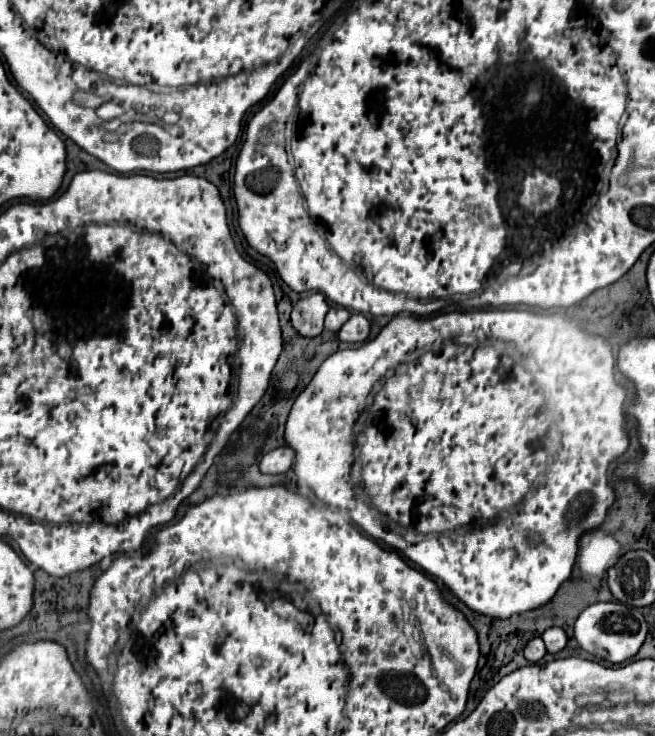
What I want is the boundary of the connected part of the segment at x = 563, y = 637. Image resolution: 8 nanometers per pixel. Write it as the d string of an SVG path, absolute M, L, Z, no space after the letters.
M557 626L545 630L541 638L543 638L545 648L547 648L549 654L561 652L561 650L565 648L565 644L567 644L567 634L565 634L565 630L563 630L563 628L557 628Z

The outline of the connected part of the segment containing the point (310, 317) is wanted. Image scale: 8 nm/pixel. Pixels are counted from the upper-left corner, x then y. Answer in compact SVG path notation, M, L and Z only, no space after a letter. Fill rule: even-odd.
M315 292L299 298L293 304L291 324L301 336L317 336L323 330L323 318L329 310L329 304L323 294Z

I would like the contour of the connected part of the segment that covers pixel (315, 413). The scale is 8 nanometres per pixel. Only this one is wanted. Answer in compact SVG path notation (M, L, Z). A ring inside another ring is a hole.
M519 304L519 305L520 305L520 309L519 309L519 310L506 310L506 309L501 309L501 308L488 308L488 309L479 309L479 310L471 310L471 312L449 312L449 314L439 314L439 316L435 316L435 318L425 318L425 320L423 320L423 318L415 318L415 316L395 316L395 318L393 318L393 320L391 320L391 322L389 322L389 324L387 324L387 326L385 326L385 328L383 328L383 330L381 330L381 332L379 332L379 334L377 334L377 336L375 336L375 338L373 338L373 340L367 340L367 342L363 342L363 344L361 344L361 346L359 346L359 348L357 348L357 350L349 350L349 348L347 348L347 350L339 350L339 352L335 352L335 354L333 354L333 356L329 356L329 358L327 358L327 360L325 360L325 362L323 362L323 364L321 364L321 366L319 366L319 372L315 372L315 376L313 376L313 378L311 378L311 382L309 382L309 384L307 384L307 388L305 388L305 390L303 390L303 392L301 392L301 394L299 394L299 396L297 396L297 398L295 398L295 404L293 404L293 408L291 408L291 412L289 412L289 416L287 416L287 422L285 422L285 446L289 446L289 448L291 448L291 450L295 450L295 460L293 460L293 474L295 474L295 480L297 480L297 484L299 484L299 486L305 486L305 488L309 488L309 490L311 490L311 492L313 492L313 494L315 494L315 496L317 496L317 498L319 498L319 500L321 500L321 502L325 502L325 504L327 504L327 506L333 506L333 508L339 508L339 510L345 510L345 512L347 512L347 514L349 514L349 516L351 516L351 520L353 520L353 522L363 522L363 520L369 520L369 522L377 522L377 524L379 524L379 530L385 530L385 532L387 532L387 534L389 534L389 536L397 536L397 534L395 534L395 532L389 532L389 530L387 530L387 528L385 528L385 526L383 526L383 522L391 522L391 524L397 524L397 526L401 526L401 528L413 528L413 530L415 530L415 532L417 532L417 534L423 534L423 536L429 536L429 534L439 534L439 536L437 536L437 537L436 537L436 538L430 538L430 540L423 540L423 542L419 542L419 544L415 544L415 546L403 546L403 548L399 548L399 546L395 546L395 544L393 544L393 548L395 548L395 550L399 550L399 552L403 552L403 554L405 554L405 556L407 556L407 558L409 558L409 560L411 560L411 562L415 562L415 564L417 564L417 566L421 566L421 568L423 568L423 570L425 570L425 572L427 572L427 574L429 574L429 576L433 576L433 578L437 578L437 580L439 580L439 582L443 582L443 584L445 584L445 586L447 586L447 588L449 588L449 592L451 592L451 594L453 594L453 596L455 596L455 598L457 598L457 600L461 600L461 602L463 602L463 604L465 604L465 606L467 606L467 608L469 608L469 610L473 610L473 612L477 612L477 614L481 614L481 616L489 616L489 618L495 618L495 620L505 620L505 618L511 618L511 616L513 616L513 614L523 614L523 612L529 612L529 610L537 610L537 608L541 608L541 606L545 606L545 604L547 604L547 602L549 602L549 600L551 600L551 598L553 598L553 596L555 596L555 592L557 592L557 590L559 590L559 586L561 586L561 584L563 584L563 582L567 582L567 580L569 580L569 578L571 578L571 574L573 574L573 566L575 566L575 562L577 562L577 554L579 554L579 538L581 538L581 534L585 534L585 532L589 532L589 530L595 530L595 528L599 528L599 526L601 526L601 524L603 524L603 522L605 522L605 520L607 520L607 514L609 514L609 510L611 510L611 508L613 508L613 504L615 504L615 500L617 500L617 494L615 494L615 486L613 486L613 482L611 482L611 476L609 476L609 468L611 468L611 464L613 464L613 462L617 462L617 460L619 460L619 456L623 456L623 454L625 454L625 452L627 452L627 450L629 450L629 434L627 434L627 428L625 428L625 422L627 422L627 400L629 400L629 392L627 392L627 388L625 388L625 386L623 386L623 384L619 384L619 382L617 382L617 378L615 378L615 364L613 364L613 360L611 360L611 344L609 344L609 342L607 342L607 340L605 340L605 338L603 338L603 336L597 336L597 334L589 334L589 333L588 333L588 332L586 332L586 331L584 331L584 330L583 330L583 324L581 324L581 320L579 320L579 318L573 318L573 316L569 316L569 314L561 314L561 308L537 308L537 306L527 306L527 304ZM377 384L379 384L379 390L377 390L377 394L375 394L375 406L377 406L377 404L379 404L379 412L383 412L383 422L379 422L379 428L377 428L377 426L375 426L375 424L369 424L369 426L367 426L367 424L365 424L365 422L363 422L363 420L365 420L365 418L363 418L363 416L361 416L361 420L359 420L359 408L363 408L363 406L365 406L365 398L367 398L367 394L371 394L371 392L373 392L373 388L375 388L375 386L377 386ZM357 420L359 420L359 422L361 422L361 432L359 432L359 436L357 436L357 438L355 438L355 422L357 422ZM358 477L359 477L359 480L358 480L358 485L357 485L357 486L358 486L358 487L357 487L357 488L356 488L356 489L355 489L355 488L354 488L354 485L353 485L353 483L352 483L352 479L353 479L353 480L355 480L355 479L356 479L356 478L358 478Z

